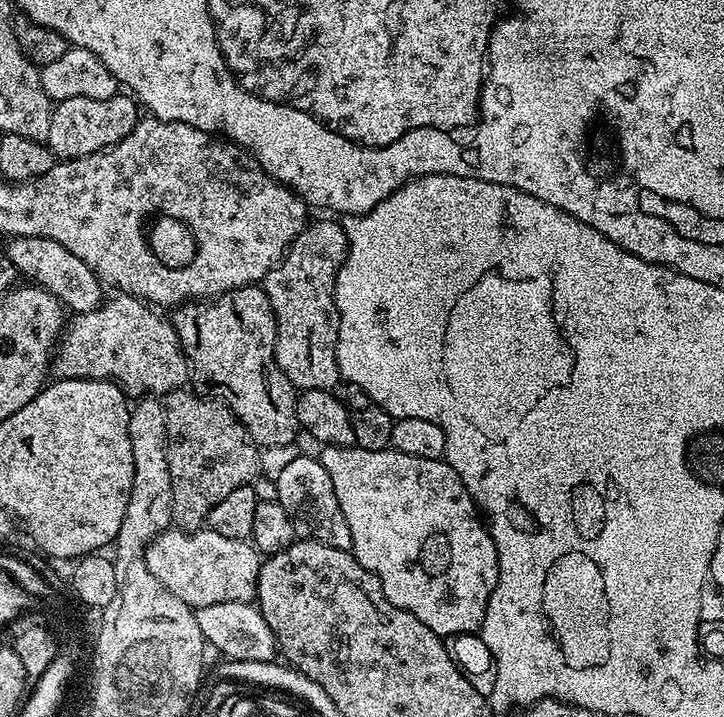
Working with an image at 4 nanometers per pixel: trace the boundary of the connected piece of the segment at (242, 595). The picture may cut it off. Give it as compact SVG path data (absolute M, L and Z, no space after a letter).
M169 530L153 540L144 551L146 566L170 594L182 598L193 610L214 603L249 603L256 599L261 553L248 540L222 538L211 530L181 532Z

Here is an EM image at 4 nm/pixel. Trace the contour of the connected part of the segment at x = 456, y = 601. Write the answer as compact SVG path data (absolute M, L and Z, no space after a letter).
M324 446L318 457L321 466L330 474L330 482L334 482L334 494L338 494L338 506L342 506L342 514L346 518L346 526L350 526L350 538L352 547L350 549L356 561L370 570L378 578L378 582L384 591L384 597L394 606L414 614L418 622L430 626L442 638L459 636L462 632L476 632L480 623L484 620L486 606L488 605L488 594L492 585L498 582L498 554L492 541L492 535L488 533L485 521L472 501L472 496L462 486L462 478L443 459L431 460L430 458L414 458L410 454L394 452L388 448L382 450L362 450L355 446L350 448L329 448Z

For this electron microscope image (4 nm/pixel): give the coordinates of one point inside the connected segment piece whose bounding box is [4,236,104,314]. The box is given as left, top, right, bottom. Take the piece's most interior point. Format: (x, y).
(48, 264)

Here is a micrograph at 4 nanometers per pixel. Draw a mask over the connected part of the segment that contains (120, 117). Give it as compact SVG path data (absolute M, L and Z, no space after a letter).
M117 94L110 98L66 98L53 107L46 143L57 161L82 158L122 142L122 138L134 130L141 116L137 101L128 94Z

